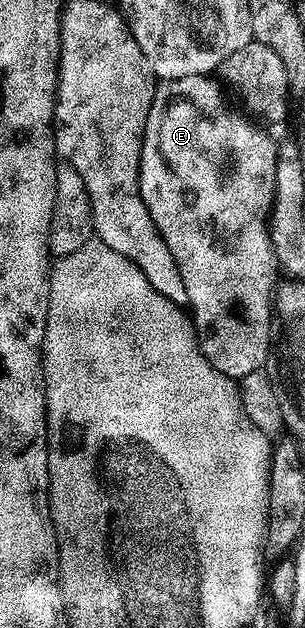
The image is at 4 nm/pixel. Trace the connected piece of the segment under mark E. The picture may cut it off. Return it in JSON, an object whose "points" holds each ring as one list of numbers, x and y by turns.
{"points":[[193,75,179,79,164,79,155,86,152,105,148,109,148,121,142,138,138,184,140,185,140,197,152,217,160,237,164,237,164,245,168,245,168,253,172,253,180,277,184,281,186,303,189,314,194,320,194,330,198,332,200,349,208,357,210,363,220,369,220,373,224,373,230,379,240,381,244,377,248,377,248,373,263,370,272,355,272,300,276,294,276,280,279,278,277,275,278,271,280,272,280,264,278,258,274,256,268,220,270,209,274,206,278,143,275,140,270,140,262,132,265,130,257,122,251,121,245,114,239,113,237,110,234,112,226,104,225,97,222,96,223,88,217,82,214,84,212,80,210,75]]}

